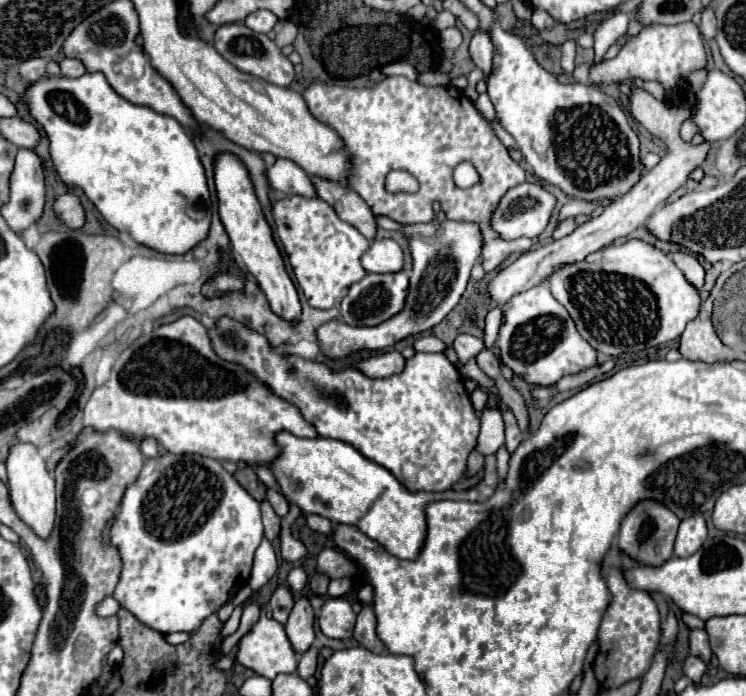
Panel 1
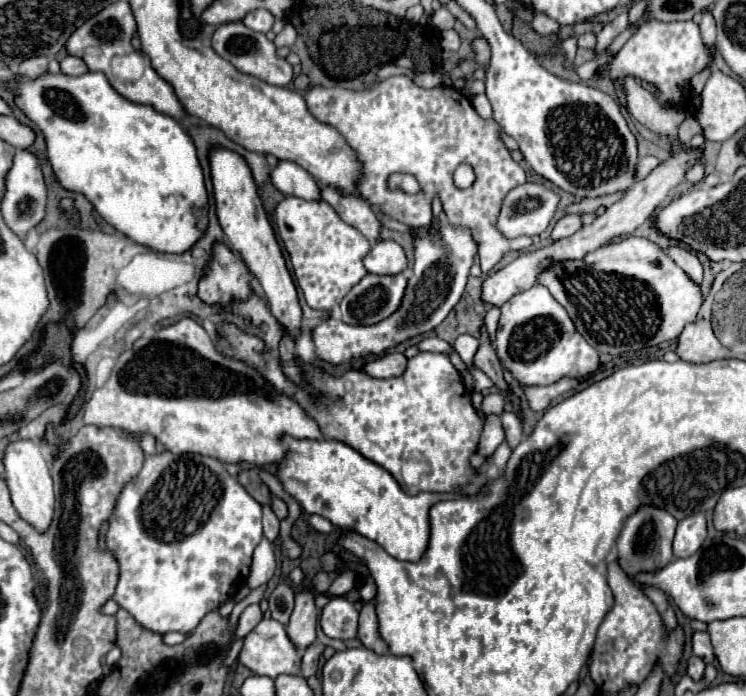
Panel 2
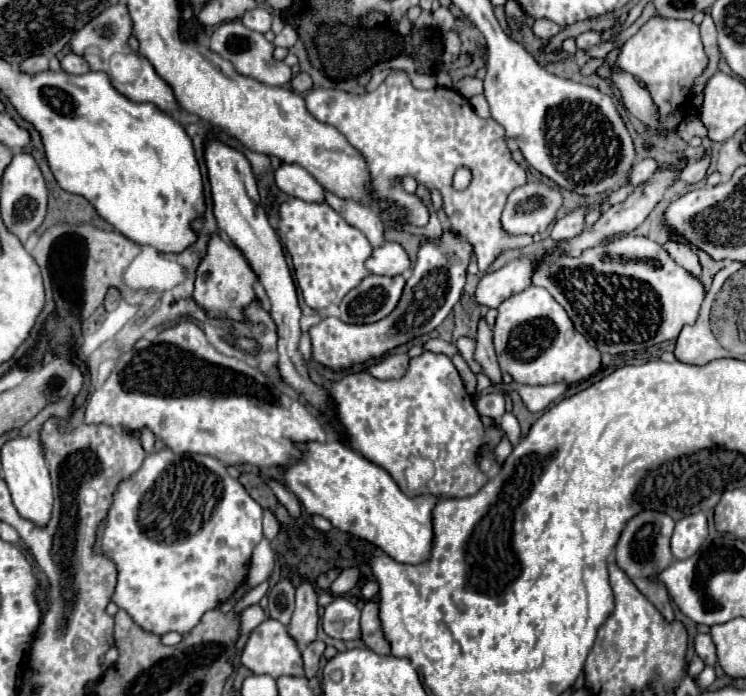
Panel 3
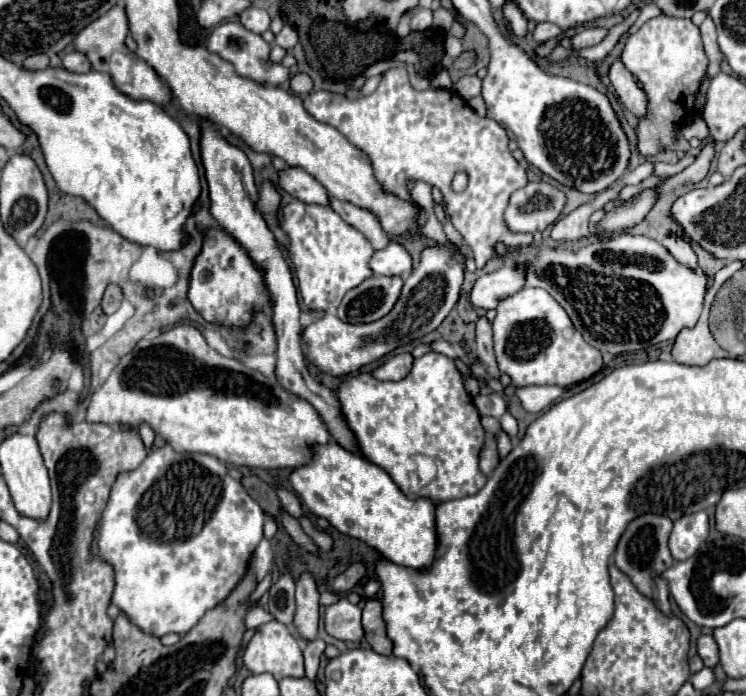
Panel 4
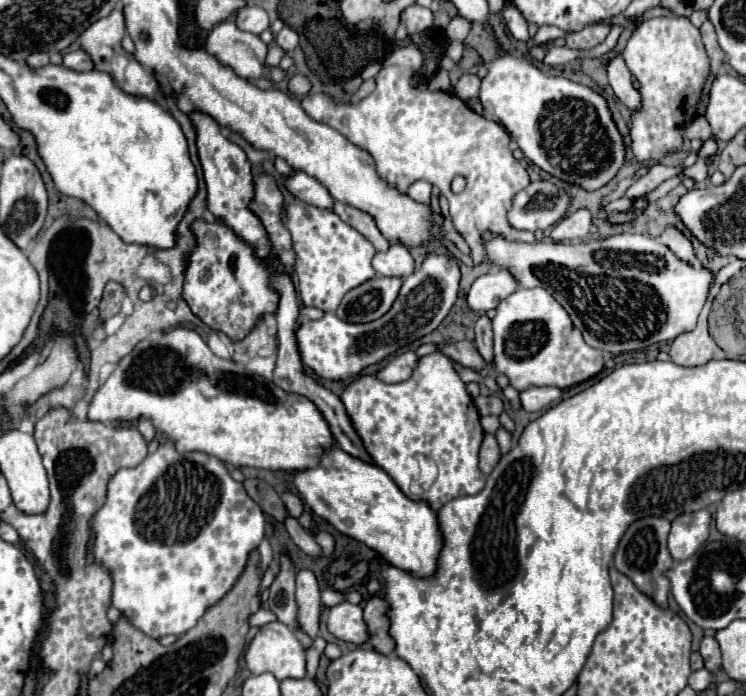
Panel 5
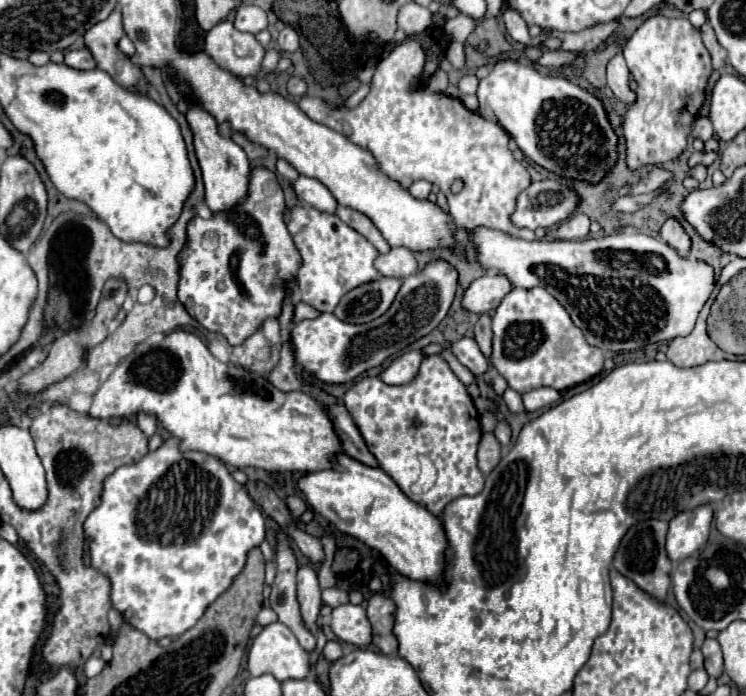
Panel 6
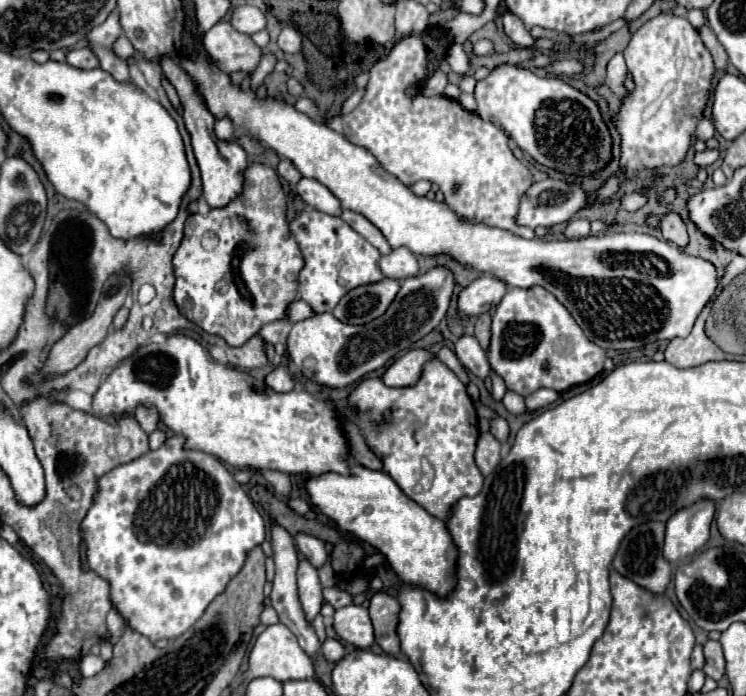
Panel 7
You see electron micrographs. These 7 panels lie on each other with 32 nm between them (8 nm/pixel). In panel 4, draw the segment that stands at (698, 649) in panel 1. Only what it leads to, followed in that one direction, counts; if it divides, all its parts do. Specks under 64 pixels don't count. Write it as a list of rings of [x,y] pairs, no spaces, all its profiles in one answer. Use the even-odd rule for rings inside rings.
[[[700,636],[698,640],[698,654],[704,660],[704,666],[714,668],[718,664],[718,644],[712,636]]]

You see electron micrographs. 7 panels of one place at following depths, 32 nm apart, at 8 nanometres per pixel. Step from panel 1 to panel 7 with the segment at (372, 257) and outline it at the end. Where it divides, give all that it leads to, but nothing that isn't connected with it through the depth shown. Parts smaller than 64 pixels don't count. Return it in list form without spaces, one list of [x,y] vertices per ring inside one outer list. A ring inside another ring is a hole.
[[[396,248],[380,258],[380,270],[386,278],[404,280],[418,274],[418,260],[412,252],[408,252],[408,248]]]

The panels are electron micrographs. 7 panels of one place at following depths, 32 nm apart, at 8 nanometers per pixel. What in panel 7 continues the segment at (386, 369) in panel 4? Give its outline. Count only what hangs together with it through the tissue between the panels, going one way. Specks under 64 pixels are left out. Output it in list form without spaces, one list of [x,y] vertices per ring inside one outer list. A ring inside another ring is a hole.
[[[414,348],[410,352],[406,352],[404,356],[400,356],[382,376],[382,382],[386,386],[392,388],[408,388],[414,386],[420,380],[422,374],[422,366],[432,360],[434,354],[424,350],[424,348]]]

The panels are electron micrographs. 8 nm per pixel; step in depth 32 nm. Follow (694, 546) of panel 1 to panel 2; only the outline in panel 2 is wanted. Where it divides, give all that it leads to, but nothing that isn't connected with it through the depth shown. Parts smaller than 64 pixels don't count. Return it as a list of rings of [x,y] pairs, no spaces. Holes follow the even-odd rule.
[[[692,514],[684,520],[678,522],[676,526],[676,534],[674,534],[674,542],[672,542],[672,550],[676,558],[688,558],[692,556],[702,542],[706,540],[708,530],[706,530],[706,516],[700,514]]]

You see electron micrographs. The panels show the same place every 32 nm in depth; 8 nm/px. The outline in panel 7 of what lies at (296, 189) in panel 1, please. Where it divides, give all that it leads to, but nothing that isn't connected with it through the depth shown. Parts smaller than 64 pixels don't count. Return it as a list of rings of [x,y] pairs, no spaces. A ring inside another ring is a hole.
[[[302,178],[298,182],[298,196],[312,208],[326,212],[330,216],[340,216],[342,214],[342,204],[340,200],[318,180],[312,178]]]

